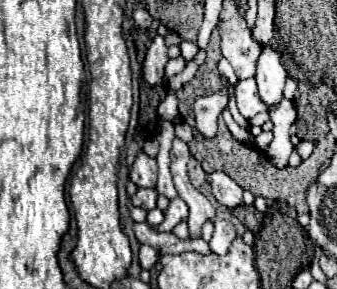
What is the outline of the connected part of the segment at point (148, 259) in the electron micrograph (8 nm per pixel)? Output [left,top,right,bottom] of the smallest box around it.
[139,246,159,270]

